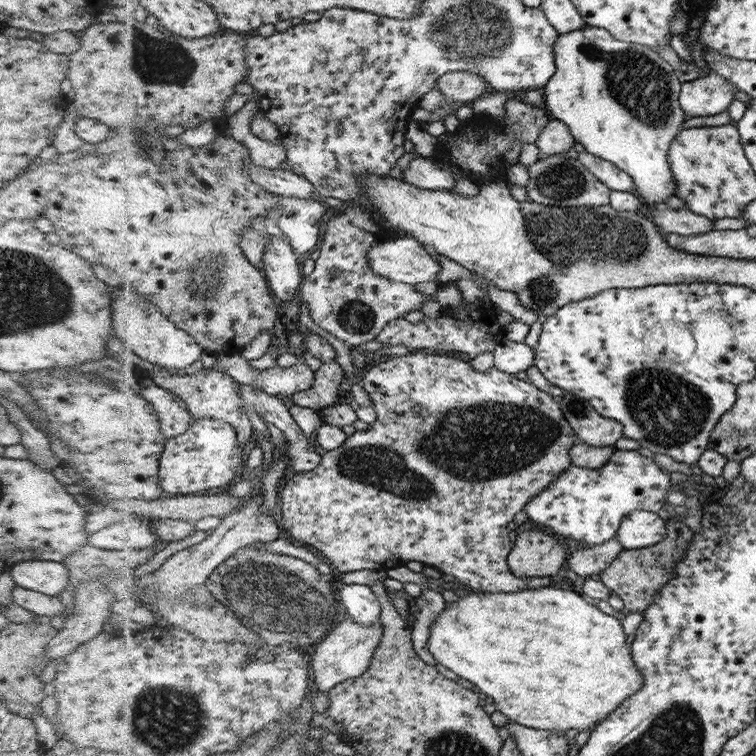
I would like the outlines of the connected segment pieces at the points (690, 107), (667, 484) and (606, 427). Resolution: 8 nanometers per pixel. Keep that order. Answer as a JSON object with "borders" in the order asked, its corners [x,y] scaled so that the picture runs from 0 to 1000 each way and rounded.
{"borders":[[[[940,93],[939,99],[901,111],[899,136],[909,156],[958,148],[976,119],[963,104]]],[[[816,594],[808,607],[794,619],[770,619],[757,614],[751,620],[741,624],[731,639],[718,646],[714,653],[696,667],[697,693],[730,704],[741,713],[749,712],[755,717],[767,717],[770,722],[799,720],[803,714],[815,712],[819,696],[824,685],[832,683],[832,677],[840,675],[868,677],[878,669],[884,648],[894,639],[888,636],[886,627],[886,623],[872,618],[862,604],[851,603],[843,595]]],[[[749,519],[738,526],[766,585],[783,590],[811,590],[825,575],[825,562],[796,550],[775,528]]]]}

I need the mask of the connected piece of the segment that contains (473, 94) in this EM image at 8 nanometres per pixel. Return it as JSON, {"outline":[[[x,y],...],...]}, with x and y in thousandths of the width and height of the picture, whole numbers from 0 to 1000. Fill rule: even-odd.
{"outline":[[[594,95],[578,106],[577,115],[595,135],[620,135],[649,122],[639,101],[626,95]]]}

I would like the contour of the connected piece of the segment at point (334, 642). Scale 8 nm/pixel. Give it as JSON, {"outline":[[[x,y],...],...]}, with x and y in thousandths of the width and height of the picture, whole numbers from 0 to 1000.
{"outline":[[[454,811],[443,832],[419,856],[414,868],[413,882],[422,914],[435,915],[459,899],[481,894],[489,886],[493,862],[508,839],[509,832],[501,820],[491,828],[479,828],[464,812]]]}

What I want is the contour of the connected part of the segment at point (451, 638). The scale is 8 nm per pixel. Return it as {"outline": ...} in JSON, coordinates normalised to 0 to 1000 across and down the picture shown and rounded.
{"outline":[[[721,775],[713,779],[673,784],[626,782],[626,784],[607,790],[606,795],[595,798],[593,803],[590,798],[587,808],[571,824],[569,836],[569,845],[565,851],[566,860],[579,876],[579,882],[597,890],[601,896],[616,897],[619,902],[624,902],[628,911],[634,913],[639,922],[651,923],[659,942],[668,944],[675,954],[712,967],[743,967],[743,970],[747,970],[750,966],[765,966],[783,968],[786,960],[796,956],[796,952],[804,950],[807,943],[812,943],[823,933],[823,929],[833,925],[836,919],[841,919],[851,909],[851,899],[853,899],[851,892],[840,880],[839,868],[833,868],[831,852],[828,852],[828,839],[823,833],[820,819],[799,812],[791,806],[788,798],[776,792],[775,788],[769,788],[761,780]]]}

